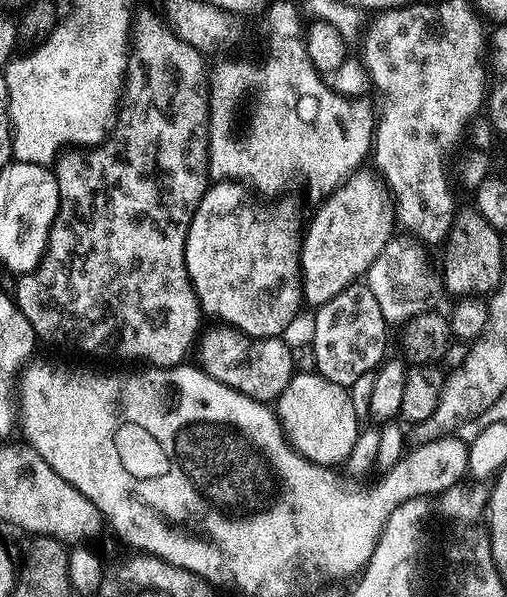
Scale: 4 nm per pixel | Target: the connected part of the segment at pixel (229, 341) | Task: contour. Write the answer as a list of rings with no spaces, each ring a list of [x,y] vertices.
[[[218,326],[201,333],[196,344],[198,352],[197,363],[202,371],[208,373],[216,382],[236,390],[253,400],[274,402],[296,371],[293,364],[291,346],[285,344],[285,339],[272,336],[246,336],[245,333],[231,326]]]

